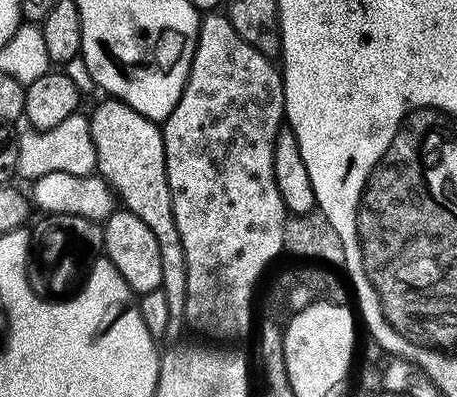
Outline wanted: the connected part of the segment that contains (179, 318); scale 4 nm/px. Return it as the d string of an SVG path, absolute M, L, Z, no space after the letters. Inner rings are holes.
M103 99L92 113L91 138L95 148L95 168L98 176L107 182L116 194L131 193L121 201L122 208L129 210L157 239L161 250L161 283L165 299L169 302L169 323L178 327L185 321L185 299L187 298L187 272L185 271L185 253L177 235L177 223L173 219L171 196L167 187L165 171L165 153L163 130L156 122L150 121L141 111L133 111L123 101Z

